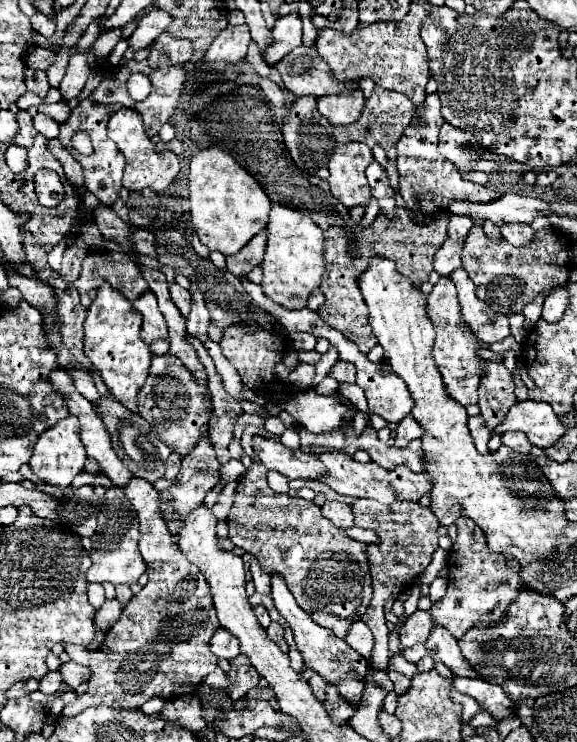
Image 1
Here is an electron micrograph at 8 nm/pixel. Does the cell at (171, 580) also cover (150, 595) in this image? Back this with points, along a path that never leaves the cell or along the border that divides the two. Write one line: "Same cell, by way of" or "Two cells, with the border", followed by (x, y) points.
Same cell, by way of (168, 593)

